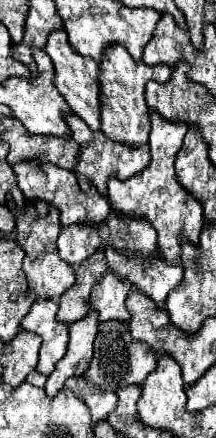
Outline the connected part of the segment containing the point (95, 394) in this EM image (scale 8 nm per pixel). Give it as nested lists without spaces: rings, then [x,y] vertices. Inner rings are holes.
[[[84,376],[70,378],[66,382],[66,386],[76,394],[76,398],[80,398],[90,408],[92,422],[100,422],[100,420],[108,418],[108,414],[116,408],[116,394],[94,386]]]

